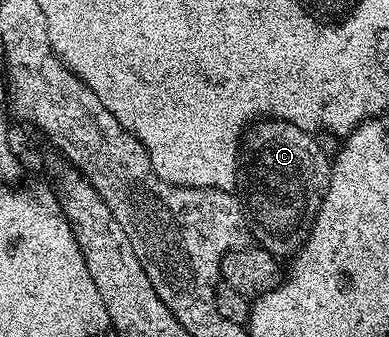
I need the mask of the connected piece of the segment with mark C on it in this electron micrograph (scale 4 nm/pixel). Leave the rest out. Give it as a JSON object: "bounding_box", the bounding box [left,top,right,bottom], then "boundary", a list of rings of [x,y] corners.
{"bounding_box":[239,120,333,260],"boundary":[[[258,120],[250,125],[241,140],[243,181],[239,190],[249,219],[251,238],[256,245],[271,252],[278,260],[289,260],[299,253],[301,245],[309,238],[329,187],[329,177],[333,171],[331,158],[330,155],[325,155],[324,148],[313,138],[316,137],[310,131],[290,122]]]}

